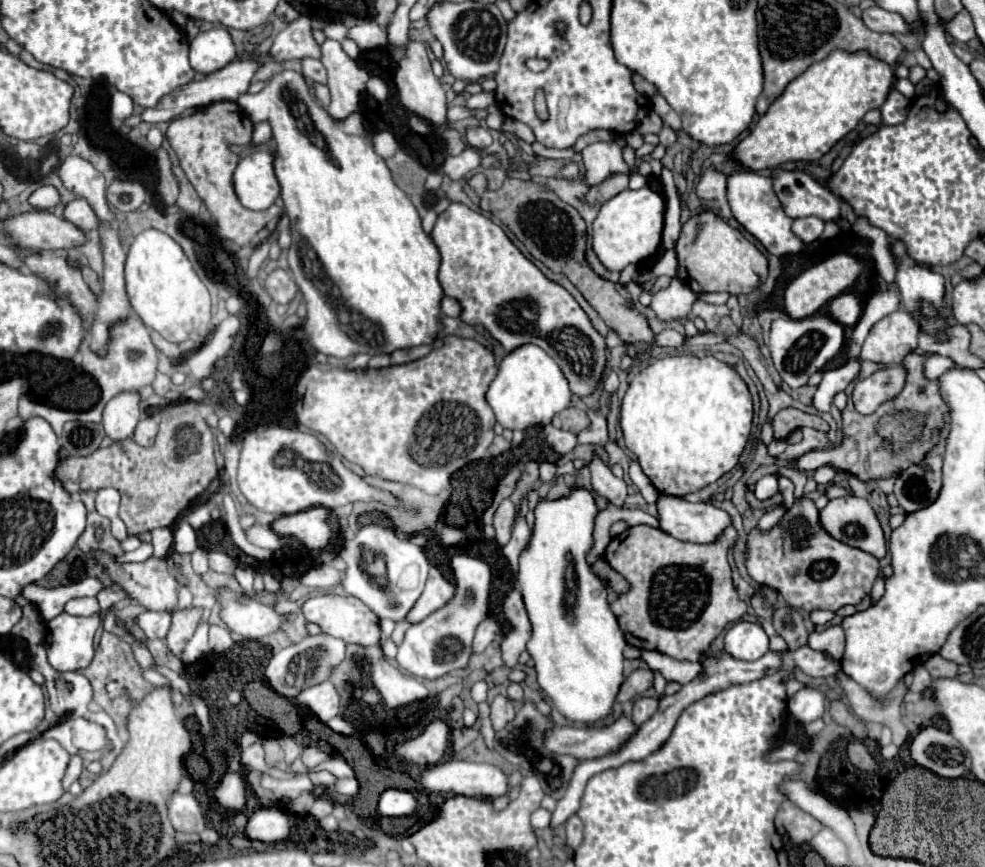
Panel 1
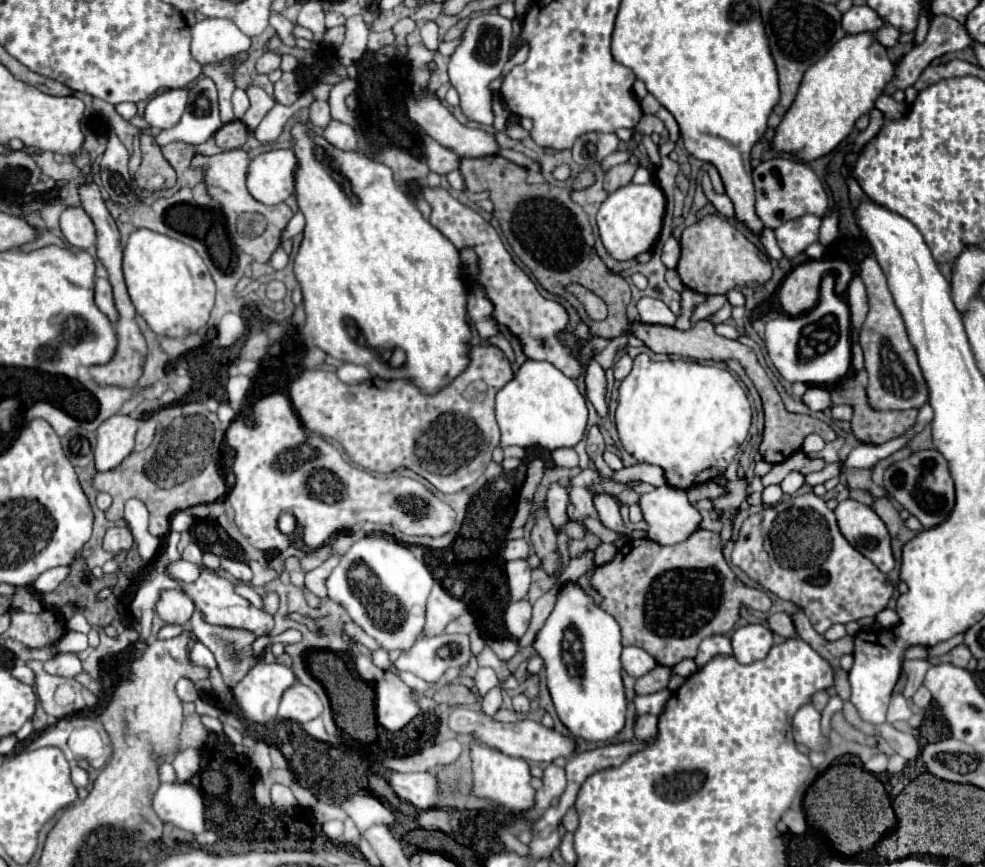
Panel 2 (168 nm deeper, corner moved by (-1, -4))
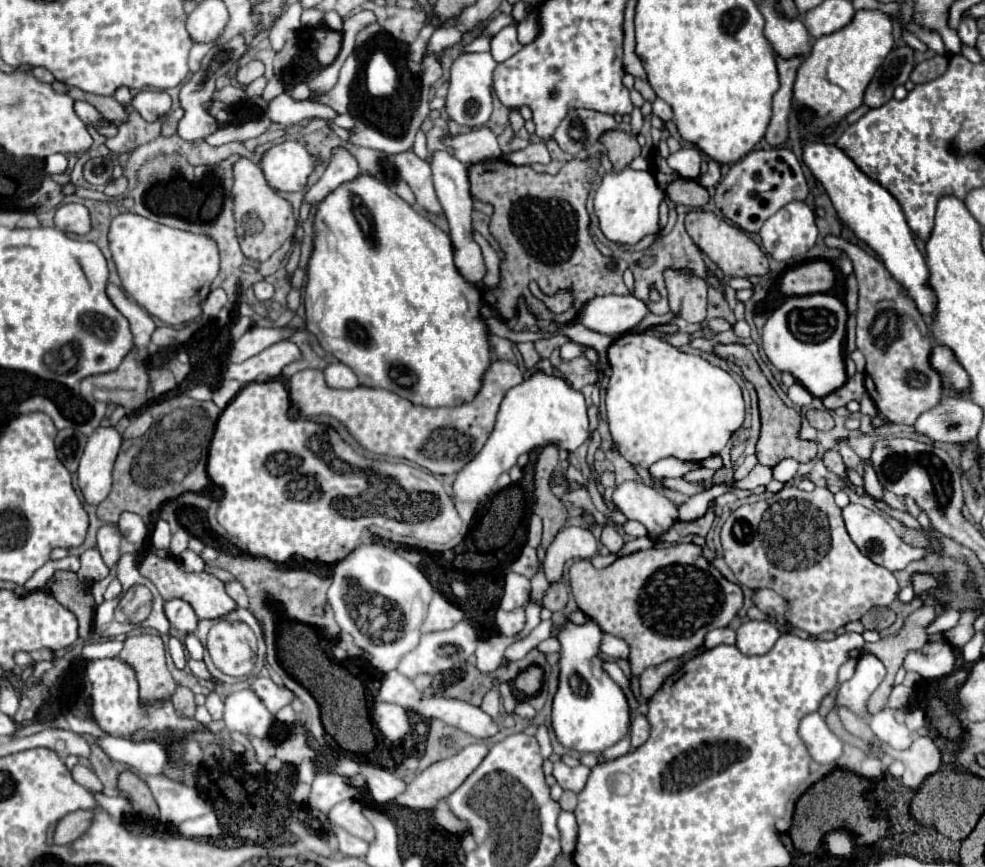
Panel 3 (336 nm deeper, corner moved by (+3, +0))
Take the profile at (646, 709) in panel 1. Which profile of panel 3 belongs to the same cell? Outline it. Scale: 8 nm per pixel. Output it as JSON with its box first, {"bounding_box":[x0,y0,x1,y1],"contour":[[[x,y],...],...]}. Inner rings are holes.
{"bounding_box":[631,714,649,748],"contour":[[[635,714],[633,722],[631,722],[631,744],[637,748],[637,746],[641,746],[647,738],[649,738],[649,722],[647,722],[647,716]]]}

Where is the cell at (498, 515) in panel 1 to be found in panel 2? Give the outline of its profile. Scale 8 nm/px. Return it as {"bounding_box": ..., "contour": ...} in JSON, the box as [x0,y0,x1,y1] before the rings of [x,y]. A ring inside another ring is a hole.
{"bounding_box":[503,540,529,562],"contour":[[[507,540],[505,544],[505,552],[503,552],[503,558],[509,562],[509,560],[519,560],[519,558],[529,558],[529,544],[525,540]]]}

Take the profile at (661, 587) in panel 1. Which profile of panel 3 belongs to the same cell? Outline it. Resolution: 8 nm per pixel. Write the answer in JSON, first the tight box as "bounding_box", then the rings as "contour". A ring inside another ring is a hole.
{"bounding_box":[569,542,743,676],"contour":[[[693,542],[653,546],[649,550],[619,556],[601,570],[589,560],[577,560],[569,570],[569,578],[577,606],[599,622],[603,632],[613,634],[631,646],[629,664],[635,676],[649,666],[697,650],[709,630],[725,628],[743,608],[741,586],[729,582],[711,562],[707,562],[703,548]]]}

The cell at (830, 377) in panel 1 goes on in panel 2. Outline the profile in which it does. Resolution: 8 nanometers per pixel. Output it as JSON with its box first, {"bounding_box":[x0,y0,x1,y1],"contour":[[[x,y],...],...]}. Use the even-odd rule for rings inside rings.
{"bounding_box":[801,386,831,410],"contour":[[[809,386],[801,400],[803,400],[803,404],[809,406],[811,410],[825,410],[825,408],[831,406],[829,390],[827,390],[827,388],[821,388],[821,386]]]}

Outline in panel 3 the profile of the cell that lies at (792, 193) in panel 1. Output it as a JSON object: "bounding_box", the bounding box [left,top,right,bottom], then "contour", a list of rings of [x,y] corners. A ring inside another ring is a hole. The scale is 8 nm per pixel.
{"bounding_box":[715,148,807,232],"contour":[[[769,148],[753,150],[725,172],[715,192],[715,204],[735,226],[745,232],[757,232],[777,210],[789,202],[803,202],[807,194],[807,178],[797,156],[787,148]]]}

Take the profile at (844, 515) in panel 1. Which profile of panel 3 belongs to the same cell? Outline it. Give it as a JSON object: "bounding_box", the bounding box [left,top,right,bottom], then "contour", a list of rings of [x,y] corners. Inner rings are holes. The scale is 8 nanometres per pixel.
{"bounding_box":[843,504,923,572],"contour":[[[847,504],[843,508],[843,520],[845,520],[845,526],[847,526],[851,540],[859,546],[859,550],[863,550],[863,554],[867,554],[875,564],[885,566],[891,572],[905,568],[911,560],[923,558],[923,548],[915,548],[915,546],[903,542],[895,534],[895,530],[887,524],[887,520],[881,514],[877,514],[875,510],[869,510],[861,504]]]}

